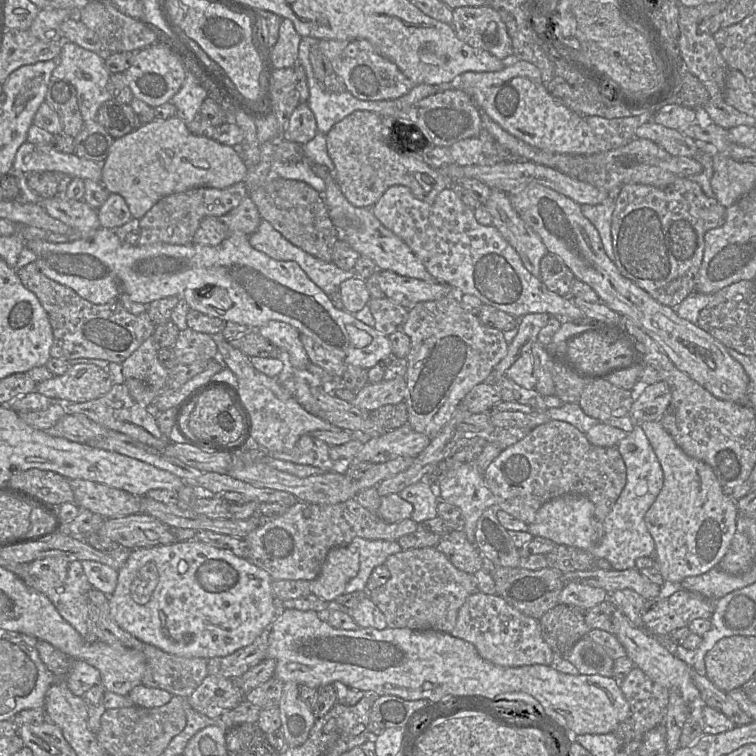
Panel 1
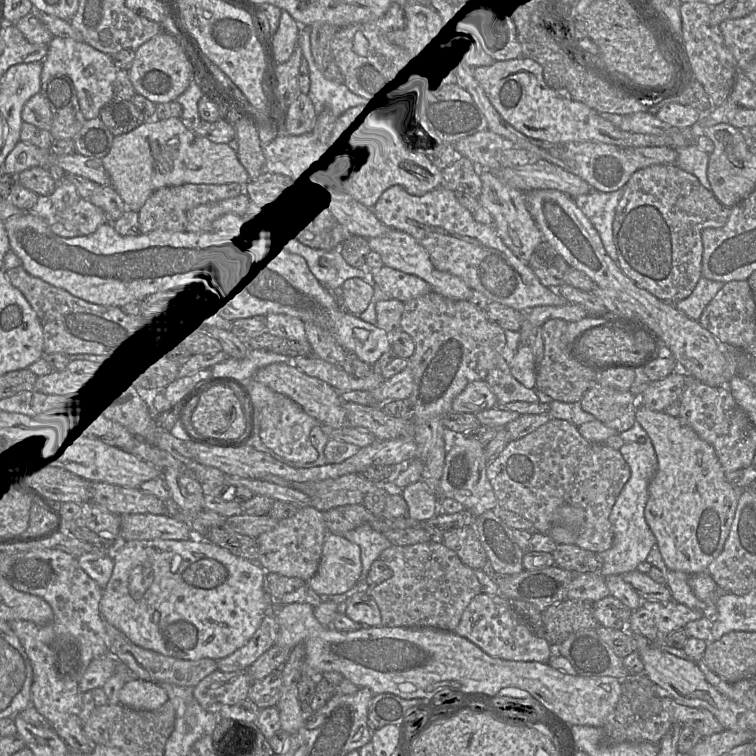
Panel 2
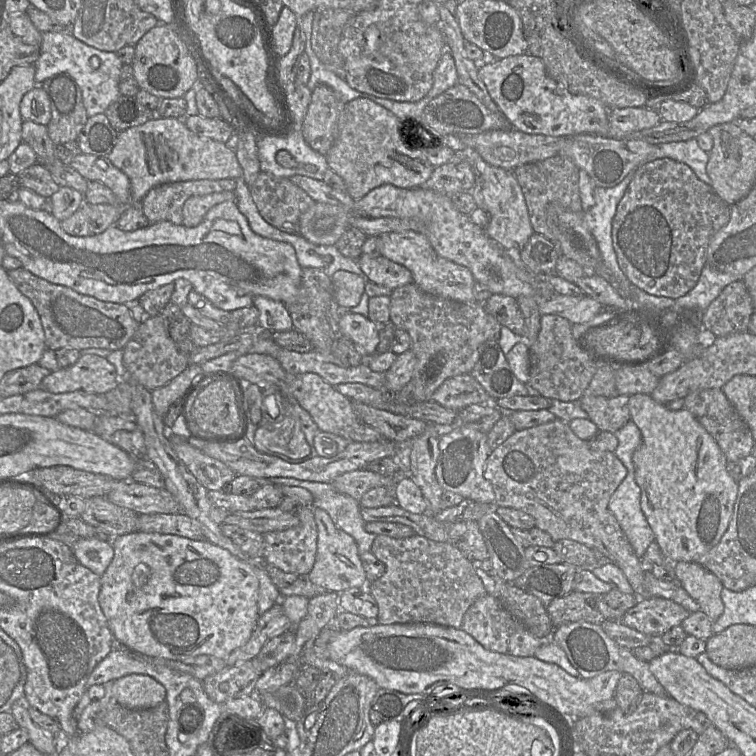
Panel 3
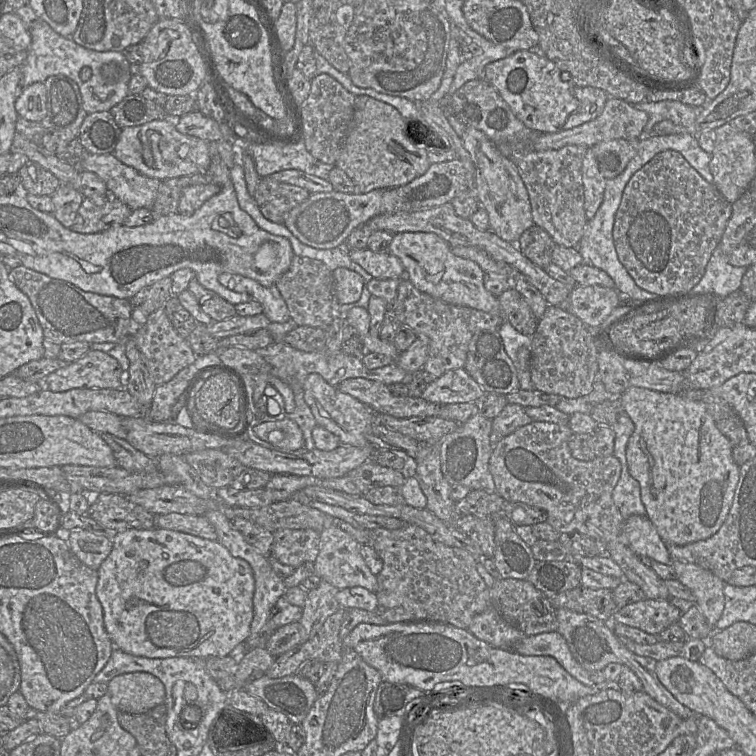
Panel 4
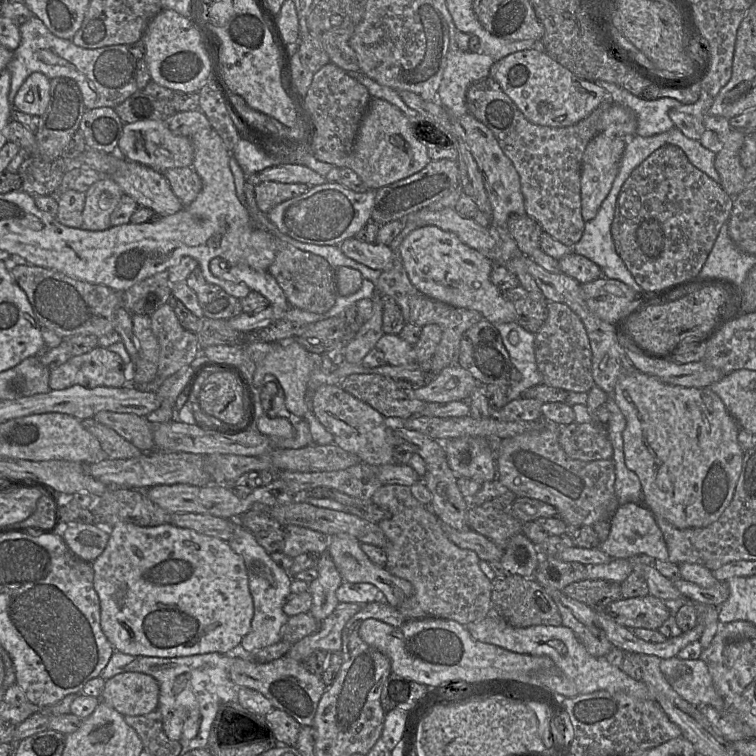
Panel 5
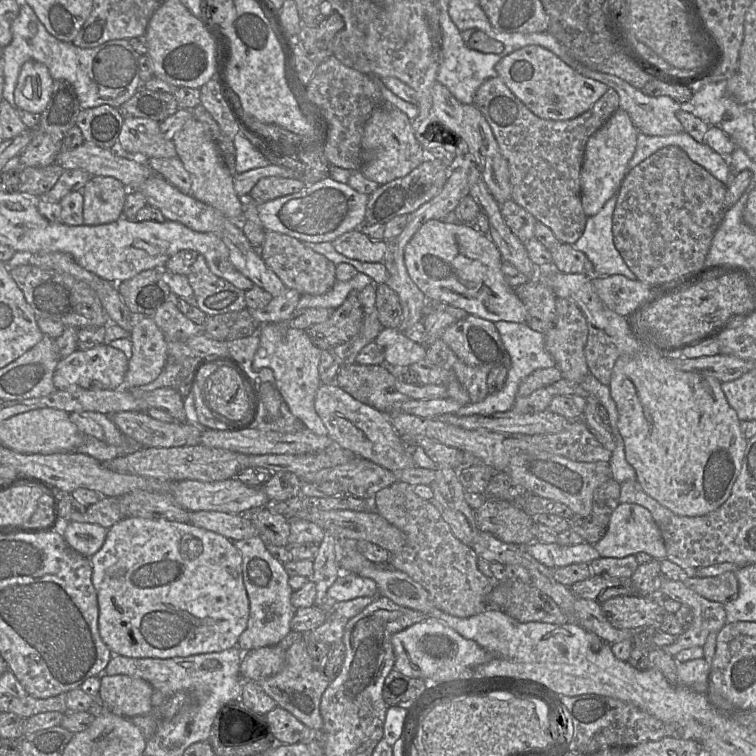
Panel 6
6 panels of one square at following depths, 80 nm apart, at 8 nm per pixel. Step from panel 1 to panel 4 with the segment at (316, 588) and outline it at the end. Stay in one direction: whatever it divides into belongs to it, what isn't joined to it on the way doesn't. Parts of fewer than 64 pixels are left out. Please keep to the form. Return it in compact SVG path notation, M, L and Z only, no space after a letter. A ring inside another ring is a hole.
M338 524L320 532L320 551L314 562L314 574L339 590L360 586L376 593L378 587L377 575L371 572L361 555L361 545Z

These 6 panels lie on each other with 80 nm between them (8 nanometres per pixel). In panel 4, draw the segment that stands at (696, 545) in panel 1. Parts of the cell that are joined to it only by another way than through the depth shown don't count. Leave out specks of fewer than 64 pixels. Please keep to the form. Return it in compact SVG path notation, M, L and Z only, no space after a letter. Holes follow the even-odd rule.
M629 387L620 396L623 411L631 418L635 425L626 447L628 471L639 482L641 499L647 511L647 517L656 527L658 534L665 544L683 546L689 543L705 540L714 535L724 523L733 502L736 487L740 477L740 467L733 459L733 445L717 428L713 416L707 405L701 400L690 400L680 393L666 393L642 387Z

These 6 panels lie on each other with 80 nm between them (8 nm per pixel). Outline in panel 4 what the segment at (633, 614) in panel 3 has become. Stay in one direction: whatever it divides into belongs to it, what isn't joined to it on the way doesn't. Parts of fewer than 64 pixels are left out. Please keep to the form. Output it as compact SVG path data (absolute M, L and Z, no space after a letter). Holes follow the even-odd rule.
M643 599L616 609L612 623L622 623L649 634L659 635L679 621L682 612L669 600Z

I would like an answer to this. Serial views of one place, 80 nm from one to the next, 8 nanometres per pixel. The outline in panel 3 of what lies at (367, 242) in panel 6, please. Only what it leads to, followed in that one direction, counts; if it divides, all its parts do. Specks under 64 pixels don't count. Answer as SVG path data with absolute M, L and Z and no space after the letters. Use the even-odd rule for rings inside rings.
M362 254L356 261L368 280L378 285L394 290L413 282L412 274L406 267L384 256L373 258Z

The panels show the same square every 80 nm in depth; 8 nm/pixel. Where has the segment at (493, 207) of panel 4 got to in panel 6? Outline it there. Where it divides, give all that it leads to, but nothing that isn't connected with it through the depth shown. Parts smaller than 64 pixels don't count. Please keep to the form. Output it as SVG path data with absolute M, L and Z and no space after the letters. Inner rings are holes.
M440 82L432 87L432 111L438 121L437 126L453 139L461 139L466 143L468 151L473 155L474 162L482 174L489 192L501 205L511 200L510 172L507 160L502 155L492 129L483 114L474 104L460 103L451 92Z

